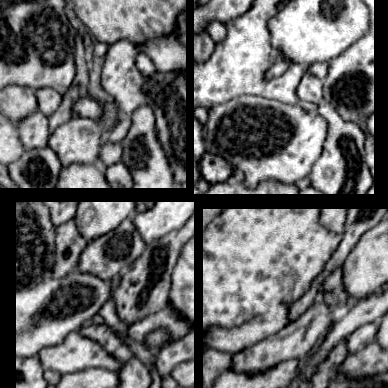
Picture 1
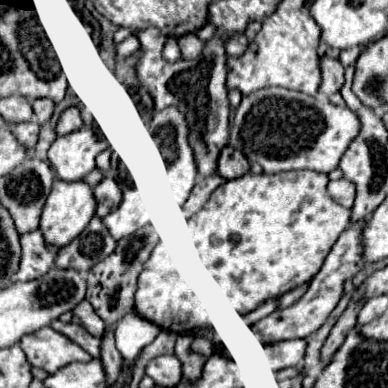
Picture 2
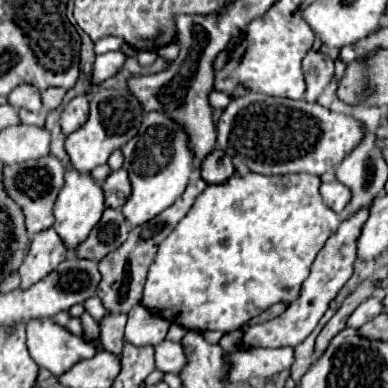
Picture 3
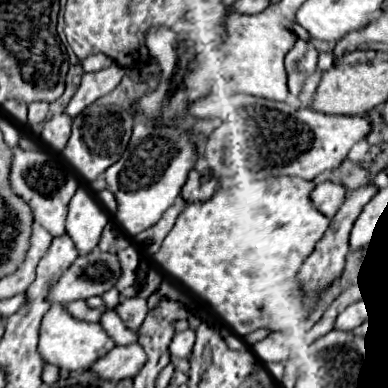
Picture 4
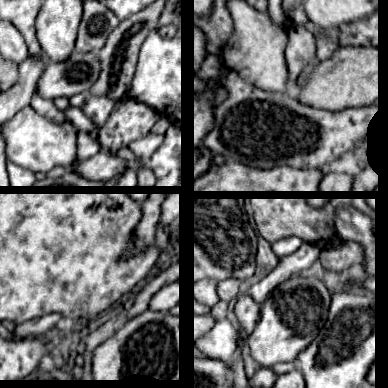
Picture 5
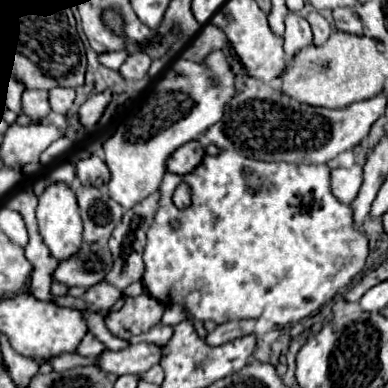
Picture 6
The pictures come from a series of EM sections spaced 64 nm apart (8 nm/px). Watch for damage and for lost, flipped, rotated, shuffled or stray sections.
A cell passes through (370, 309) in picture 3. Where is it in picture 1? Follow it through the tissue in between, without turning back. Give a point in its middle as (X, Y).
(357, 341)

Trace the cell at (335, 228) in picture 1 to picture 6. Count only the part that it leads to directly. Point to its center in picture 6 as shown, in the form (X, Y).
(346, 182)

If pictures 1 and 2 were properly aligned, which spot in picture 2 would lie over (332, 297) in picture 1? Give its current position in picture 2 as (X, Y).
(340, 274)

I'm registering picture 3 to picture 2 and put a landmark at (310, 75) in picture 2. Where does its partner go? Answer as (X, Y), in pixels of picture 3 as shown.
(298, 82)

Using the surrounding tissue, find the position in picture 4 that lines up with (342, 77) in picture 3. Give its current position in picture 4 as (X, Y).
(330, 79)

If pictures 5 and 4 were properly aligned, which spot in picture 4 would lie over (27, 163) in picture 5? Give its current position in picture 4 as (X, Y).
(55, 360)

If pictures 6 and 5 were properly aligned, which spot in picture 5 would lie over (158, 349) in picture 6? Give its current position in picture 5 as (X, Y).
(150, 152)

